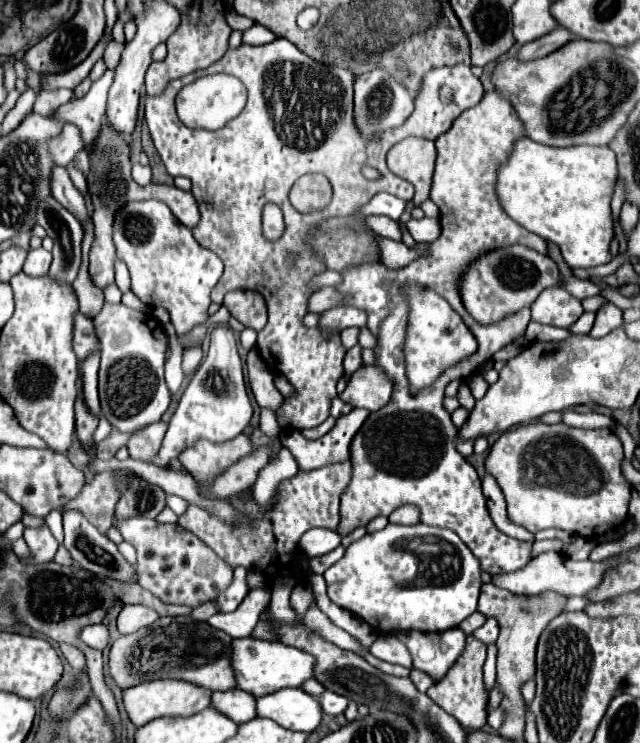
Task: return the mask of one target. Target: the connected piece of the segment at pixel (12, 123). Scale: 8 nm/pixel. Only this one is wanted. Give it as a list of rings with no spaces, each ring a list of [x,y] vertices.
[[[27,88],[26,92],[18,98],[16,106],[6,114],[6,118],[2,122],[2,134],[10,134],[10,132],[14,132],[22,124],[22,120],[32,112],[34,100],[36,100],[36,92]]]

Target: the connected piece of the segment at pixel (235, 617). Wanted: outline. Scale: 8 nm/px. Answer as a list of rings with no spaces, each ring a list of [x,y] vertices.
[[[268,586],[254,588],[248,592],[248,596],[244,598],[238,610],[234,610],[232,614],[214,614],[214,616],[210,616],[208,624],[213,628],[220,628],[220,630],[232,634],[232,638],[250,636],[262,610],[268,606],[268,602],[270,602]]]

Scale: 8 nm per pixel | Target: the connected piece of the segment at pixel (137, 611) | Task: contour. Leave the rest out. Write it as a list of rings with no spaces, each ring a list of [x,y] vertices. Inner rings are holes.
[[[128,604],[118,614],[118,632],[132,634],[140,628],[152,626],[152,622],[156,622],[156,618],[160,618],[160,616],[154,608],[148,608],[142,604]]]

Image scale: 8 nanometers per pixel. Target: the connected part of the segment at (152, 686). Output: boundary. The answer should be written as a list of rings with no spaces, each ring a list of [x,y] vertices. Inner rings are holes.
[[[150,680],[124,690],[124,706],[134,722],[134,726],[144,726],[146,722],[162,716],[188,716],[204,710],[212,700],[212,690],[196,686],[186,680]]]

